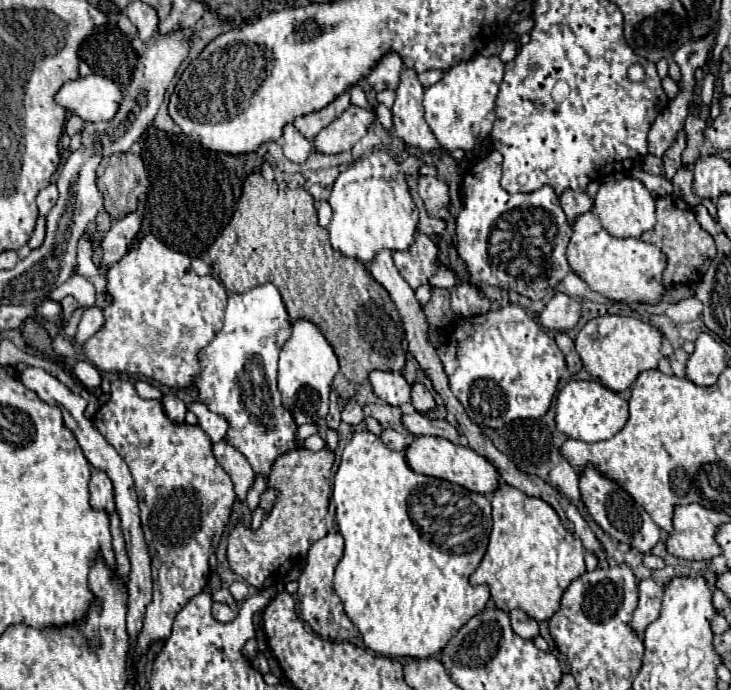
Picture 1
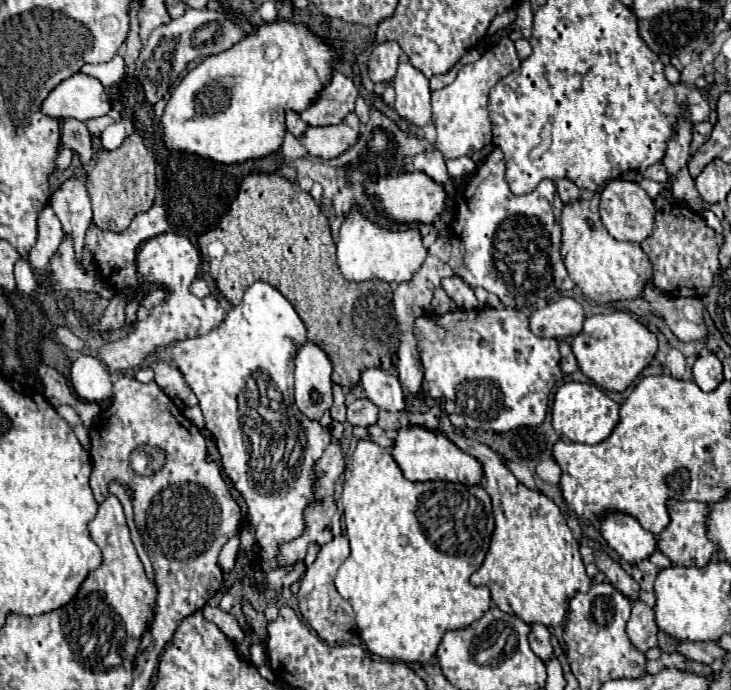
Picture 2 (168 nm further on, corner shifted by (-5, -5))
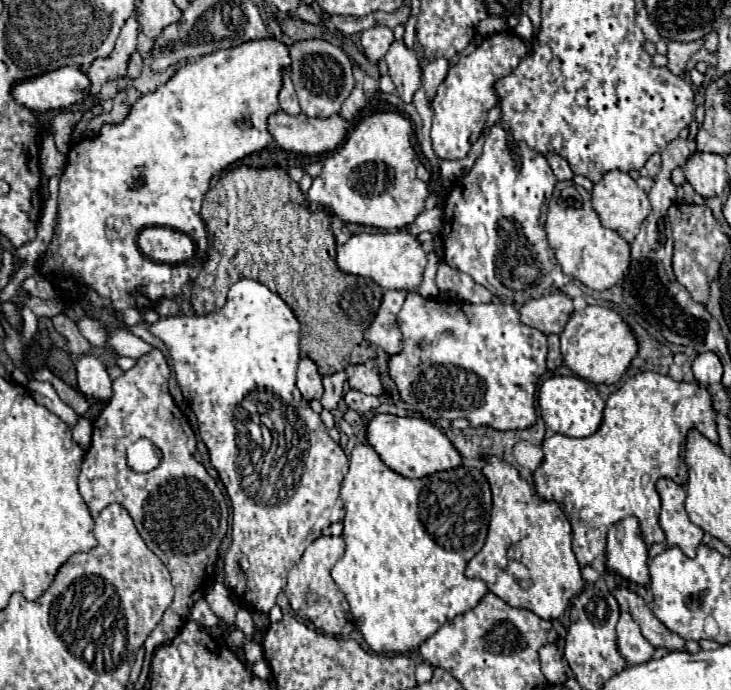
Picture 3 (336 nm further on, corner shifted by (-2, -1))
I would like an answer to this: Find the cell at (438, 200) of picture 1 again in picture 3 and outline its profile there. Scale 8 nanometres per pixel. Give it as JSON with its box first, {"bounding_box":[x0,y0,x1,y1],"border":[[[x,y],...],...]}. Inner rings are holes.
{"bounding_box":[306,113,430,229],"border":[[[374,113],[360,121],[346,143],[324,161],[322,173],[306,197],[346,223],[378,229],[408,227],[424,211],[424,201],[430,195],[428,185],[416,175],[414,157],[410,121],[398,113]]]}

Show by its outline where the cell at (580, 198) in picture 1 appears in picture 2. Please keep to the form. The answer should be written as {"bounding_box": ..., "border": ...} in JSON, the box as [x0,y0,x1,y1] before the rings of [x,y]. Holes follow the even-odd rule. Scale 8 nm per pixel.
{"bounding_box":[555,179,581,203],"border":[[[557,179],[555,185],[557,185],[557,193],[559,193],[563,203],[573,203],[581,197],[579,187],[575,187],[575,183],[571,183],[569,179]]]}

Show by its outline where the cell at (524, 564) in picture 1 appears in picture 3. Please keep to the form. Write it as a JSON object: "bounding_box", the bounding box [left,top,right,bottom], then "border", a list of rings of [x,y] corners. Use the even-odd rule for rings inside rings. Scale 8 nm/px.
{"bounding_box":[466,455,584,621],"border":[[[484,455],[482,461],[482,473],[492,489],[492,515],[486,543],[470,559],[466,575],[482,579],[488,591],[510,607],[528,609],[548,621],[558,619],[584,589],[580,565],[572,551],[570,521],[556,501],[538,497],[510,463],[496,455]]]}

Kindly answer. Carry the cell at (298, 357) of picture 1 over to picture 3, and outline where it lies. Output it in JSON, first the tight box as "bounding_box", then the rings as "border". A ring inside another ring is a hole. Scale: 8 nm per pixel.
{"bounding_box":[296,357,324,401],"border":[[[302,357],[298,363],[298,373],[296,373],[296,387],[302,393],[306,401],[312,399],[322,399],[324,387],[322,387],[322,377],[318,373],[316,363],[310,357]]]}

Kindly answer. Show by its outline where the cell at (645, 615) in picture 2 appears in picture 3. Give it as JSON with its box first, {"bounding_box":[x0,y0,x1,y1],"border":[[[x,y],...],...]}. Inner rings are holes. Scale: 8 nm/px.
{"bounding_box":[616,611,654,665],"border":[[[628,611],[620,615],[616,631],[618,631],[618,649],[628,661],[628,665],[646,663],[654,655],[654,647],[644,639],[638,623],[632,619]]]}

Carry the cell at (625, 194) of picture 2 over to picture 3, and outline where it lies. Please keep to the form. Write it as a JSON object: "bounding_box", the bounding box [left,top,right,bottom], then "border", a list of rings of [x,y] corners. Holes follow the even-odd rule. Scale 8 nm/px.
{"bounding_box":[592,171,652,243],"border":[[[608,171],[594,185],[594,189],[592,189],[592,205],[594,205],[594,211],[598,213],[602,225],[616,231],[628,243],[634,241],[636,233],[640,231],[640,225],[644,223],[644,219],[652,211],[648,195],[636,185],[636,181],[628,173],[622,173],[622,171]]]}

